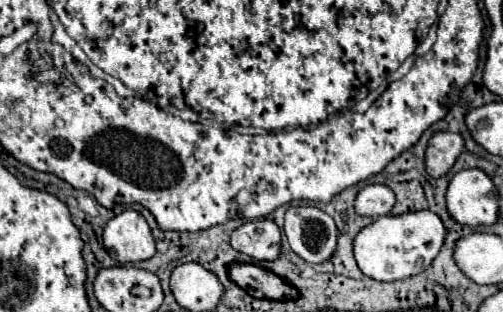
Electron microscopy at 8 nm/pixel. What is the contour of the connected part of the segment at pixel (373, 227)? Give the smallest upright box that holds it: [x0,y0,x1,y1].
[353,211,445,281]

